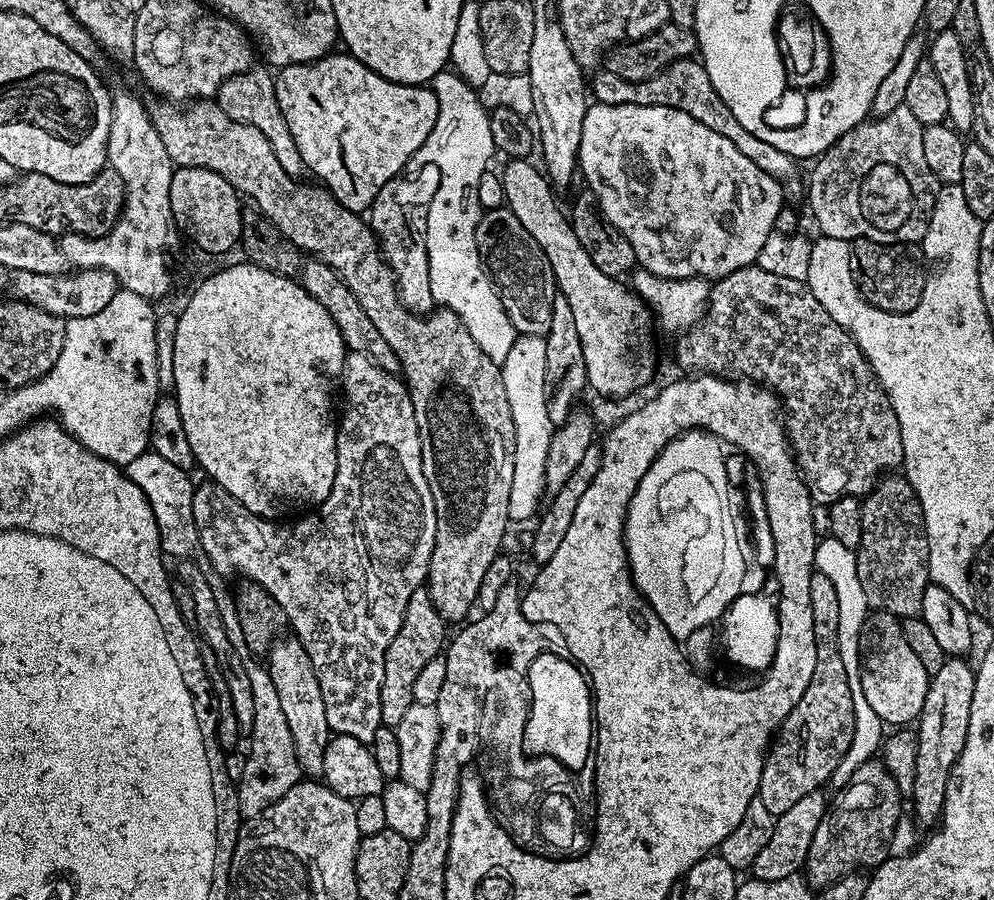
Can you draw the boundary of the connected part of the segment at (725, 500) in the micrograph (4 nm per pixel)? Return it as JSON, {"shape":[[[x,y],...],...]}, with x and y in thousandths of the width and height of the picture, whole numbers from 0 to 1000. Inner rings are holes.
{"shape":[[[697,478],[695,480],[685,480],[679,489],[676,489],[671,493],[667,500],[662,504],[662,509],[658,509],[658,513],[654,518],[654,522],[650,522],[650,527],[646,531],[646,536],[642,540],[642,544],[638,544],[638,553],[634,558],[632,563],[632,570],[628,577],[628,613],[632,618],[632,633],[636,638],[636,647],[640,650],[641,656],[644,658],[645,662],[648,664],[648,669],[655,673],[658,678],[658,682],[662,682],[662,687],[666,691],[666,696],[670,696],[670,700],[678,708],[682,713],[688,713],[692,710],[692,707],[698,706],[704,699],[711,699],[718,689],[723,690],[725,686],[732,679],[735,671],[745,662],[745,659],[749,657],[751,651],[748,651],[748,613],[751,618],[751,609],[744,606],[744,591],[740,588],[740,578],[736,574],[736,551],[732,548],[732,520],[728,517],[728,502],[729,499],[726,497],[725,490],[721,489],[715,480],[710,480],[707,478]]]}

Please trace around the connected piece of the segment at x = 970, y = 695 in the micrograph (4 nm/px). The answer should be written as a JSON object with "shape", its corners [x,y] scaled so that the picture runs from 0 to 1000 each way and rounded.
{"shape":[[[954,731],[948,744],[937,748],[932,778],[920,809],[924,824],[924,847],[920,851],[915,892],[923,909],[930,916],[941,917],[947,910],[952,869],[963,842],[968,838],[968,829],[972,829],[972,816],[976,811],[976,780],[980,780],[982,761],[982,742],[974,739],[974,736],[970,731]]]}

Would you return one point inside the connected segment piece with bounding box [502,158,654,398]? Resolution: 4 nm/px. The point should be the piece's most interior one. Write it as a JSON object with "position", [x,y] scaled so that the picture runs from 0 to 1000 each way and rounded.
{"position":[616,357]}

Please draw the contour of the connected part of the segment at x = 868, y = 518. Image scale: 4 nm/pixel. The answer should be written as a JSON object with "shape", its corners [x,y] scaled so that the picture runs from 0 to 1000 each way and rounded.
{"shape":[[[760,296],[738,300],[733,307],[728,307],[715,317],[712,328],[712,343],[708,346],[708,352],[693,369],[687,370],[681,378],[684,379],[680,382],[680,400],[686,408],[692,409],[688,411],[693,414],[731,419],[736,416],[739,409],[745,409],[748,412],[745,414],[751,416],[752,421],[758,424],[768,424],[776,434],[781,437],[787,446],[789,461],[787,470],[791,477],[793,492],[798,507],[801,509],[801,517],[805,519],[805,527],[809,530],[809,539],[813,541],[813,547],[818,557],[822,561],[832,562],[848,551],[868,553],[866,557],[868,562],[867,602],[865,608],[860,610],[860,629],[863,634],[863,647],[866,648],[867,658],[871,663],[874,677],[880,678],[882,681],[893,680],[895,683],[904,687],[925,684],[928,678],[928,660],[933,656],[936,648],[934,643],[934,594],[932,593],[926,554],[915,540],[912,528],[889,529],[881,538],[881,528],[884,524],[893,524],[896,520],[901,519],[904,521],[909,514],[907,478],[903,473],[903,460],[899,460],[899,451],[895,447],[895,442],[889,437],[885,421],[879,416],[875,402],[867,393],[865,386],[862,384],[860,376],[845,364],[843,358],[839,358],[839,353],[835,353],[835,349],[831,349],[831,340],[827,340],[827,336],[823,336],[823,331],[819,331],[819,327],[813,320],[812,314],[799,309],[783,309],[783,304],[775,304],[775,300],[767,300]]]}

